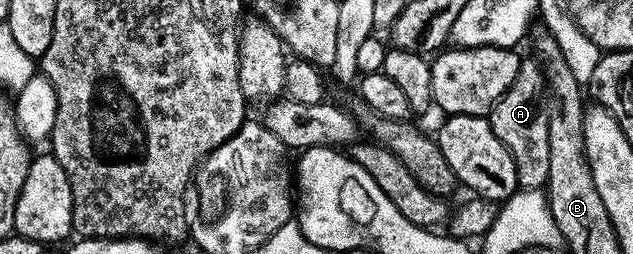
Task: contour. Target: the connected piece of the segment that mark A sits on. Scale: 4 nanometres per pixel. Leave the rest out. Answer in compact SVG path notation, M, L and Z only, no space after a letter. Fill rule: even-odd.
M536 59L521 60L514 83L492 105L487 119L492 125L494 135L510 151L514 159L516 183L520 189L543 190L550 175L550 135L548 134L548 110L550 90L541 62Z

